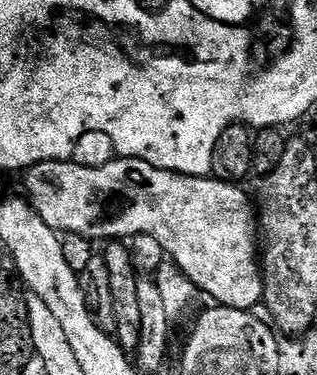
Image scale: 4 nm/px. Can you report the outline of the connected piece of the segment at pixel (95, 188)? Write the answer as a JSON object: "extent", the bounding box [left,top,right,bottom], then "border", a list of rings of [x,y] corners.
{"extent":[25,157,262,311],"border":[[[116,157],[108,165],[85,167],[72,161],[53,159],[25,172],[25,198],[44,217],[53,231],[79,235],[91,241],[126,241],[138,234],[151,234],[163,246],[175,267],[189,277],[199,292],[214,298],[215,304],[237,311],[250,311],[262,303],[260,239],[256,234],[256,211],[241,186],[213,177],[180,175],[153,167],[148,161]]]}

